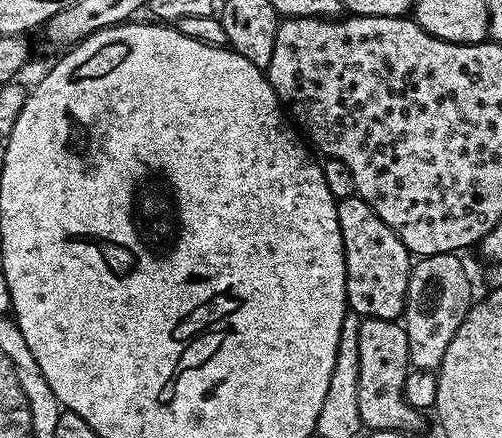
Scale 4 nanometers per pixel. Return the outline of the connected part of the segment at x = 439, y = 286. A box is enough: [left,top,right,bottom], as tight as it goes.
[403,252,475,369]

